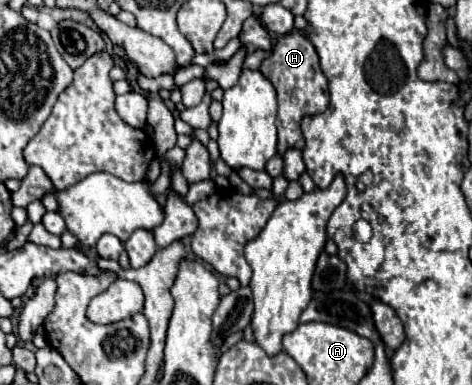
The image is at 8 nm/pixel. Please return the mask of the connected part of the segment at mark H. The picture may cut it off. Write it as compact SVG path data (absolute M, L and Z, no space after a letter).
M291 31L283 35L275 47L271 49L271 55L263 59L259 71L273 83L277 91L279 101L279 115L277 115L277 131L279 131L279 145L277 151L285 153L287 149L303 149L305 139L301 131L301 121L307 115L323 113L329 107L329 89L327 79L319 67L319 57L311 41L299 33Z

